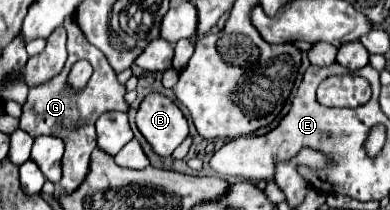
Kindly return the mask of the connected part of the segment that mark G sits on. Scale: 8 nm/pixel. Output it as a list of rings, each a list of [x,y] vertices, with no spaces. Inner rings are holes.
[[[69,17],[65,21],[65,29],[67,29],[67,51],[69,51],[67,63],[65,63],[65,67],[59,75],[55,75],[53,79],[29,89],[27,101],[23,105],[21,129],[27,131],[31,137],[53,135],[53,137],[61,137],[65,141],[63,177],[61,177],[59,185],[65,193],[73,193],[89,173],[91,151],[97,147],[97,141],[95,141],[95,121],[97,121],[97,117],[101,113],[107,113],[107,111],[127,111],[129,105],[123,99],[125,87],[117,81],[115,71],[111,71],[111,65],[97,51],[97,47],[87,43],[87,37],[79,31],[79,27],[75,27],[73,17]],[[79,59],[87,59],[93,65],[93,75],[91,75],[91,79],[89,79],[89,83],[83,91],[71,93],[67,89],[65,81],[67,81],[69,71],[71,71],[71,65]]]

